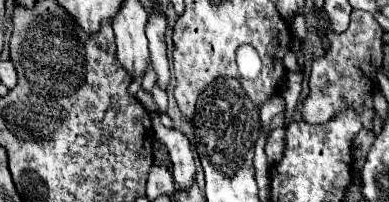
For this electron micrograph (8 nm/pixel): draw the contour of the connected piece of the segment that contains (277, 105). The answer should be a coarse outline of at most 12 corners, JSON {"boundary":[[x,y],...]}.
{"boundary":[[273,94],[261,106],[263,132],[271,132],[271,122],[285,112],[281,94]]}

